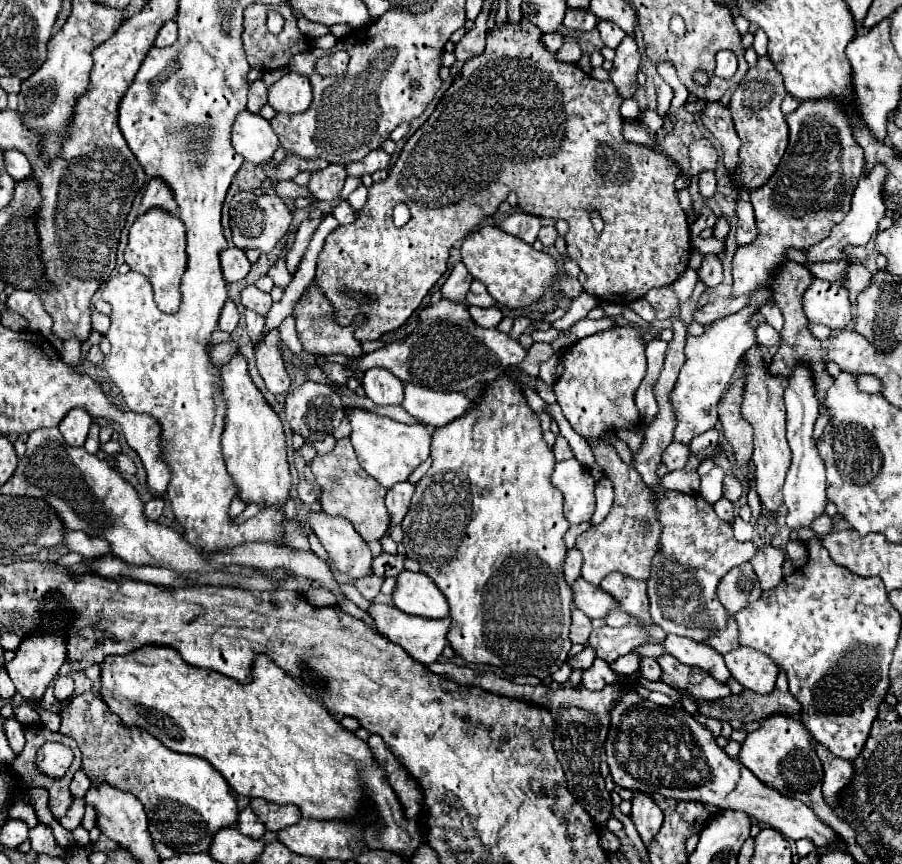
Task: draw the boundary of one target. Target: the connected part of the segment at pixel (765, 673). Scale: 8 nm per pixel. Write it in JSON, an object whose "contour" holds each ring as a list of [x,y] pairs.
{"contour":[[[739,647],[725,655],[725,663],[731,675],[745,689],[757,691],[757,693],[773,691],[779,669],[765,653],[749,649],[749,647]]]}

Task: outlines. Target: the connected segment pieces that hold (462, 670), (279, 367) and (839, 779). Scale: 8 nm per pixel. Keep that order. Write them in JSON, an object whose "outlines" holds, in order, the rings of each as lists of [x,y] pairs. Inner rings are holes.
{"outlines":[[[[435,661],[427,669],[431,673],[443,675],[445,679],[455,681],[459,685],[475,685],[475,687],[483,687],[485,691],[491,691],[491,693],[497,693],[497,695],[515,697],[515,699],[521,699],[521,701],[529,701],[533,705],[547,707],[551,711],[553,719],[561,725],[561,733],[555,733],[553,747],[555,747],[555,753],[557,753],[557,761],[563,765],[567,787],[569,787],[571,795],[577,799],[577,803],[581,803],[581,807],[585,807],[585,811],[593,817],[593,821],[601,829],[605,827],[607,819],[611,817],[613,801],[611,801],[611,793],[605,789],[605,781],[599,773],[599,753],[603,749],[603,743],[605,743],[605,737],[607,737],[607,731],[609,731],[607,711],[611,709],[613,701],[621,695],[621,689],[625,689],[625,691],[629,689],[627,685],[617,683],[617,685],[605,687],[605,691],[597,691],[597,693],[591,693],[581,685],[577,685],[573,689],[559,687],[559,689],[551,691],[545,685],[537,685],[537,687],[515,685],[513,681],[501,679],[495,673],[489,673],[489,671],[481,673],[481,671],[473,671],[469,667],[459,667],[459,665],[453,665],[453,663]]],[[[273,329],[259,345],[255,345],[255,363],[257,363],[259,375],[263,377],[267,389],[273,395],[289,391],[291,377],[285,369],[285,361],[281,355],[279,329]]],[[[815,741],[815,747],[817,747],[815,749],[817,755],[823,761],[823,771],[825,771],[823,797],[827,805],[835,809],[839,805],[839,797],[843,795],[843,787],[849,787],[849,783],[853,781],[853,763],[833,757],[833,753],[817,741]]]]}

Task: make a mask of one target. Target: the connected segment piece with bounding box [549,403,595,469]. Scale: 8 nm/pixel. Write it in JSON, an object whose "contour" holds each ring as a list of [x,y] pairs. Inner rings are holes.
{"contour":[[[555,403],[555,405],[549,405],[549,411],[553,413],[553,417],[555,417],[555,421],[557,421],[559,429],[561,429],[561,435],[569,441],[569,445],[571,445],[571,449],[573,449],[573,453],[575,453],[575,459],[577,459],[581,465],[585,465],[587,469],[591,469],[591,467],[595,465],[595,459],[593,459],[593,451],[591,451],[589,443],[571,429],[571,425],[569,425],[567,419],[563,417],[563,413],[561,413],[561,409],[559,409],[557,403]]]}

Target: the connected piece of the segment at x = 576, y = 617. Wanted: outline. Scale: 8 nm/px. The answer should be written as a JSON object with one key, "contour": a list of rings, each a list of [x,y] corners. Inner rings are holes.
{"contour":[[[577,607],[573,609],[573,623],[571,623],[571,641],[573,643],[581,643],[581,645],[585,645],[587,643],[587,639],[589,639],[589,635],[591,635],[591,631],[593,631],[593,627],[591,627],[591,619],[583,613],[583,611],[579,611]]]}

